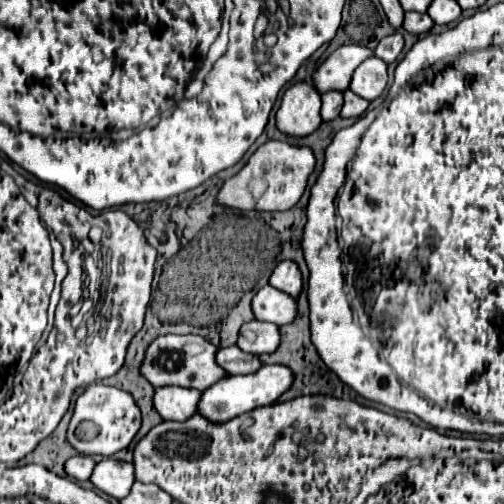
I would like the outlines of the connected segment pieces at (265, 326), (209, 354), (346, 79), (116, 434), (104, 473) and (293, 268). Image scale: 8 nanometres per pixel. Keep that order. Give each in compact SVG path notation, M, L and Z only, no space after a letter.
M252 320L240 328L238 346L250 354L262 354L262 350L276 350L280 342L280 328L270 322Z
M166 334L158 336L146 352L144 364L142 364L142 374L150 380L150 384L158 386L182 386L182 388L196 388L204 392L218 380L226 378L226 370L216 362L216 352L218 348L204 340L202 336L176 336L176 334Z
M346 44L330 54L324 64L314 72L314 86L320 94L328 90L346 90L352 78L352 72L366 60L374 56L368 46Z
M90 384L76 400L74 416L68 426L68 440L82 454L112 456L114 452L126 448L132 442L140 426L142 412L128 392L106 384Z
M106 458L106 460L96 464L90 480L104 494L122 500L124 496L130 494L132 484L136 482L136 478L134 478L134 464Z
M292 260L278 262L276 270L270 276L270 284L274 288L278 288L278 290L282 290L282 292L286 292L286 294L290 294L294 298L298 298L300 292L302 292L302 286L304 286L302 272L300 272L298 264L292 262Z

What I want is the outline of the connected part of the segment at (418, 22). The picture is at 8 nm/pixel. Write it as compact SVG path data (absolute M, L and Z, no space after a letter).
M406 12L404 14L402 28L410 34L426 34L426 32L430 32L432 26L434 26L434 22L428 14L420 14L420 12Z

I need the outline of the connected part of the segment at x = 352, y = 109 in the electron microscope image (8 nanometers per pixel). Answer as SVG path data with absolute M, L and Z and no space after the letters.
M346 90L346 92L344 92L344 106L342 106L340 116L342 116L342 118L358 118L358 116L362 116L362 114L366 112L368 104L370 104L370 102L364 100L362 96L354 94L352 90Z

